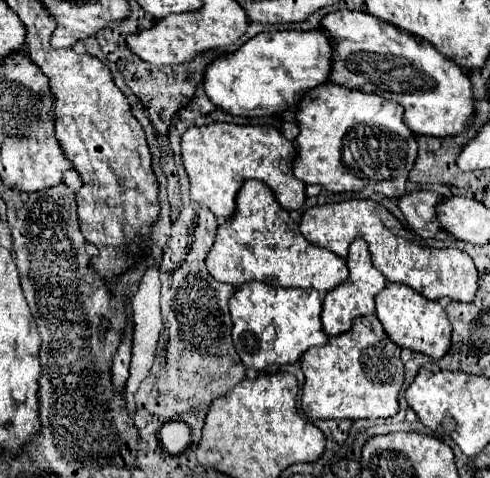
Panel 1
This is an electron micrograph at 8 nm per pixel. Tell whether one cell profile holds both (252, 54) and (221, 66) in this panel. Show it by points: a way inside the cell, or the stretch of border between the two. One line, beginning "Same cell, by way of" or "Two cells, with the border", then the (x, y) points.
Same cell, by way of (237, 64)

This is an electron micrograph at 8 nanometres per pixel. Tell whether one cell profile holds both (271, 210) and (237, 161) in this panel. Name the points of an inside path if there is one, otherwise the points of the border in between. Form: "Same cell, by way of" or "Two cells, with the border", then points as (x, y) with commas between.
Two cells, with the border (220, 223), (227, 221), (234, 214), (238, 191), (249, 180), (258, 180), (269, 185), (278, 203), (286, 211), (290, 212)

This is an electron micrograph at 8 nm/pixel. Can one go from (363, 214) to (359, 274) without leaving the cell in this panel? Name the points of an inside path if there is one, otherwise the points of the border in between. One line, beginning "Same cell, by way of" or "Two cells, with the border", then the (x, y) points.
Two cells, with the border (345, 258), (348, 256), (352, 241), (356, 237), (361, 237), (368, 243), (374, 267), (386, 276), (387, 282)

